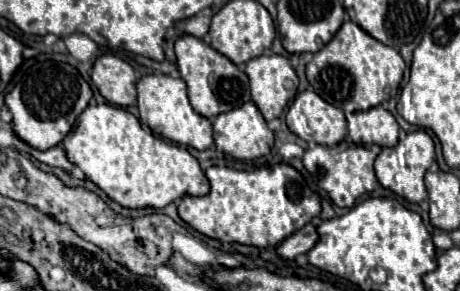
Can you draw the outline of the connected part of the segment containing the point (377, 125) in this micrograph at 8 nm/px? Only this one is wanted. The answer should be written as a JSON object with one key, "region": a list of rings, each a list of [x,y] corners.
{"region":[[[370,108],[366,112],[345,113],[348,125],[347,140],[354,144],[378,144],[390,148],[398,144],[398,122],[382,108]]]}

